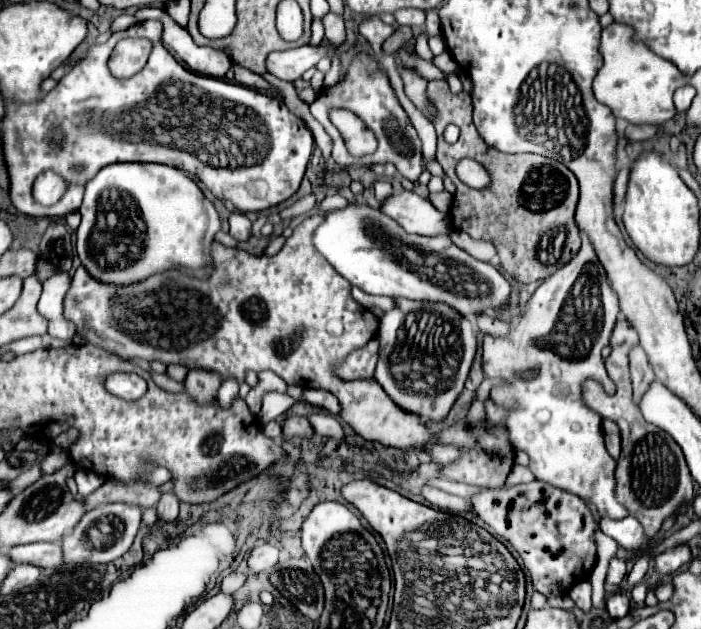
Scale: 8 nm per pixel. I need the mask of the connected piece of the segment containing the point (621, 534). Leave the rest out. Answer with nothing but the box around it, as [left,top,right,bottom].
[601,516,651,550]

